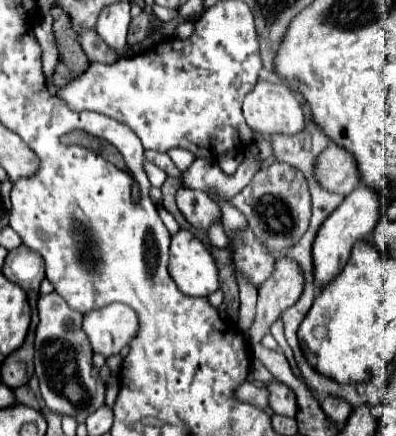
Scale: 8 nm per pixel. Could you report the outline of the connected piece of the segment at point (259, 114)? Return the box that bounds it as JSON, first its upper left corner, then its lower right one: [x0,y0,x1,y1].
[244,80,306,134]

